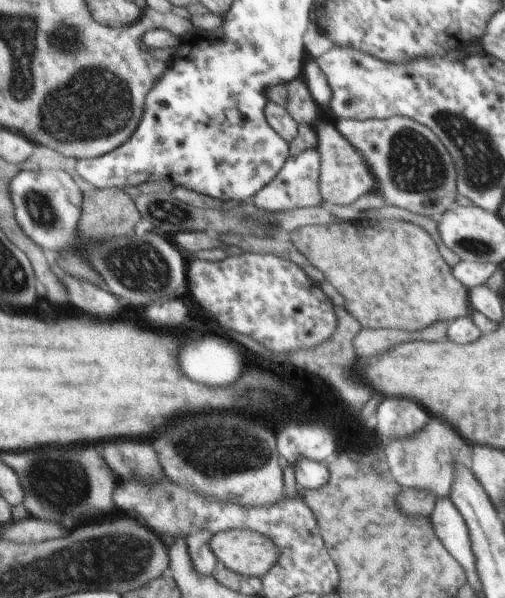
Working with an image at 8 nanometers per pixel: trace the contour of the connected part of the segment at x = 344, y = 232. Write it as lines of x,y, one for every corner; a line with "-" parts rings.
356,220
340,225
303,226
289,234
289,243
294,244
310,263
322,271
326,278
344,297
345,309
360,323
370,329
406,329
417,332
428,325
468,316
468,291
453,274
453,269
440,257
432,237
418,225
408,221

